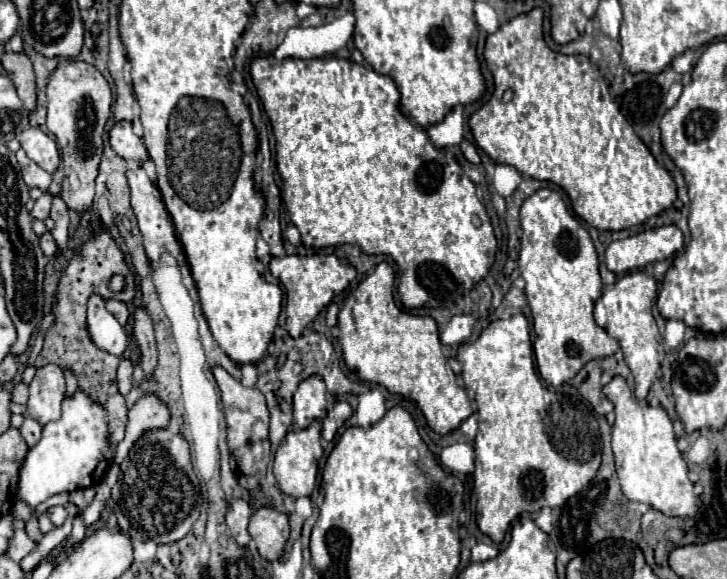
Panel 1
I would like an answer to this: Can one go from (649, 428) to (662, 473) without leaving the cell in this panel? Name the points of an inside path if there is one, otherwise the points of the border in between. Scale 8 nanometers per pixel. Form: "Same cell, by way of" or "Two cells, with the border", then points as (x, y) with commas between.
Same cell, by way of (656, 471)

